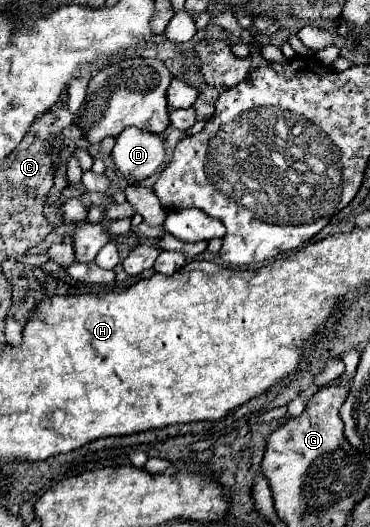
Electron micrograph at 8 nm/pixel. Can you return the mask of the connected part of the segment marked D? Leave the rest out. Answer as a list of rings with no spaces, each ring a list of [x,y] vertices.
[[[126,128],[112,150],[116,170],[128,182],[140,182],[152,176],[166,160],[166,146],[158,134]]]

